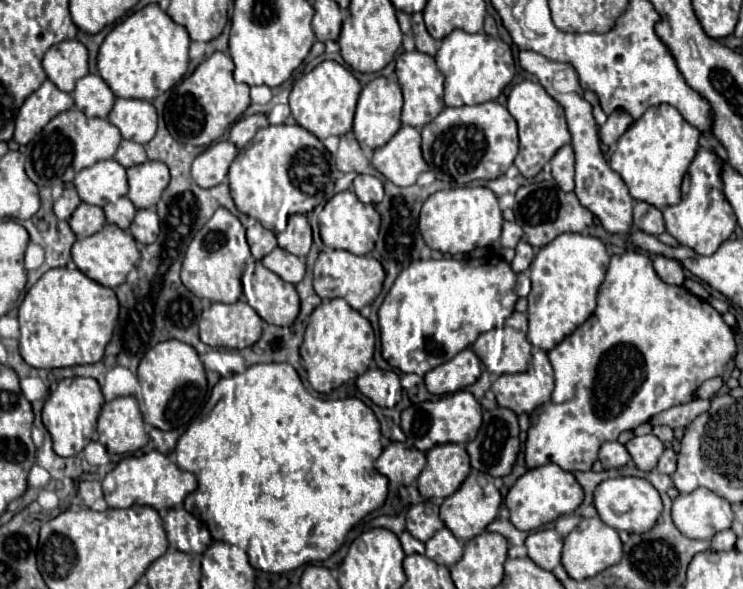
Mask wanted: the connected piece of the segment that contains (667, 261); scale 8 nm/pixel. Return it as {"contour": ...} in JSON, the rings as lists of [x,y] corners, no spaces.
{"contour":[[[655,256],[653,266],[655,266],[655,272],[659,274],[659,278],[663,282],[675,284],[675,286],[683,284],[685,274],[683,274],[683,268],[681,268],[681,264],[677,260],[671,260],[671,258],[665,258],[665,256]]]}

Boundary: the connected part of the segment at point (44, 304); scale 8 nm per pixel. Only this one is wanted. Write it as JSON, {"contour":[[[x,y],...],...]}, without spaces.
{"contour":[[[69,268],[47,270],[25,294],[19,306],[19,352],[33,368],[67,368],[95,364],[103,358],[119,314],[117,296],[111,288]]]}

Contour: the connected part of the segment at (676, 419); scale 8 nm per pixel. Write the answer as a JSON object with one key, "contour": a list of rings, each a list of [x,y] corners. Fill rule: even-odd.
{"contour":[[[691,400],[687,404],[679,404],[679,406],[673,406],[669,410],[663,410],[659,412],[655,418],[651,418],[649,422],[653,426],[657,424],[665,424],[665,426],[671,426],[671,428],[685,428],[687,424],[691,424],[699,414],[703,414],[705,410],[709,408],[709,400]]]}

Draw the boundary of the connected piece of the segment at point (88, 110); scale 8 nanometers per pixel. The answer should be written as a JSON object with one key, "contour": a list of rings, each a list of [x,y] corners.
{"contour":[[[87,74],[79,78],[73,90],[75,108],[87,114],[87,118],[107,118],[113,108],[115,94],[97,74]]]}

